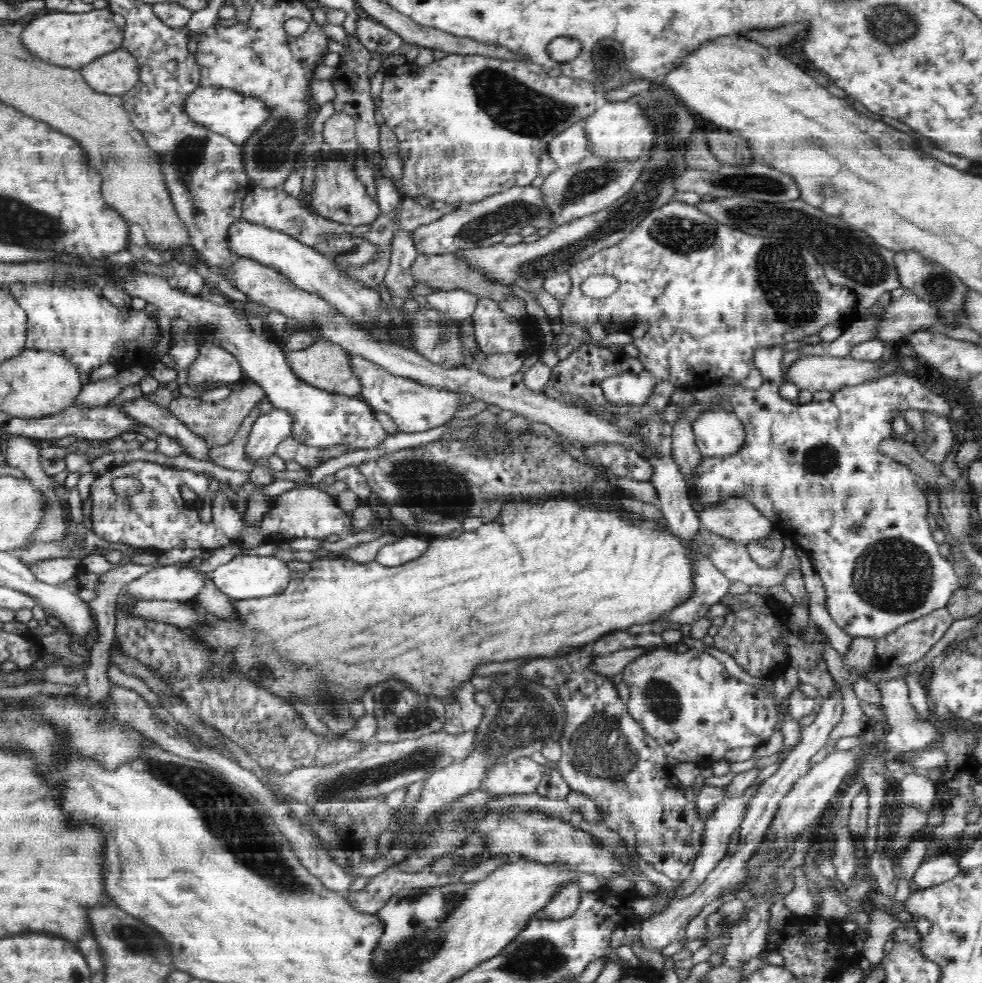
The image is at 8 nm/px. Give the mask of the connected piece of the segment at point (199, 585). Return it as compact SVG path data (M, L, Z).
M178 565L154 568L126 584L123 592L144 600L194 600L206 586L206 577L200 571Z

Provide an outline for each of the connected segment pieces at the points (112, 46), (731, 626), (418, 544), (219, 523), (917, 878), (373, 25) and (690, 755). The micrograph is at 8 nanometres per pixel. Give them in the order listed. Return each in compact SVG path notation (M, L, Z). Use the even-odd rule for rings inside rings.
M108 6L85 13L45 11L25 24L24 30L21 31L21 44L24 45L24 50L29 52L29 56L34 56L37 60L66 69L81 69L100 58L100 55L122 49L124 31L112 21L112 16L113 12Z
M760 591L756 593L756 596L748 593L742 594L742 596L730 596L728 592L721 599L724 604L732 606L732 614L726 616L726 624L723 624L724 644L720 644L720 646L713 645L714 648L728 652L750 676L756 676L762 679L772 678L791 664L788 643L786 643L786 634L790 632L788 619L793 617L789 607L781 605L772 596L760 596Z
M426 536L402 537L394 543L384 545L375 560L384 566L400 566L428 551L431 539Z
M132 461L114 466L104 474L92 478L89 493L92 499L93 532L108 542L121 542L138 549L158 550L160 552L170 551L173 548L186 550L186 548L216 549L226 546L232 540L241 540L244 530L248 528L243 514L238 513L234 507L233 495L230 489L217 481L210 480L206 473L198 473L178 467L167 467L150 461ZM122 476L133 476L142 484L139 492L133 496L116 495L112 489L114 478Z
M943 851L934 856L927 855L917 868L911 885L917 890L930 889L949 882L949 879L960 872L959 860L950 856L948 852Z
M363 13L356 21L356 36L370 52L378 54L389 54L403 44L403 38L399 34L380 22L372 21Z
M657 648L638 655L622 672L623 681L629 689L628 712L656 742L659 742L664 753L676 759L678 763L690 762L700 767L709 766L713 760L720 760L732 749L758 748L764 740L767 741L780 729L780 707L772 695L731 676L724 664L698 649L679 653Z

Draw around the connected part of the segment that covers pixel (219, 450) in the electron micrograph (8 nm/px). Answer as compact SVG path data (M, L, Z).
M258 406L248 414L248 418L242 421L240 428L236 431L234 438L223 447L209 447L207 458L210 462L230 468L230 470L240 470L240 472L250 472L254 465L246 460L246 440L250 434L254 421L261 416Z

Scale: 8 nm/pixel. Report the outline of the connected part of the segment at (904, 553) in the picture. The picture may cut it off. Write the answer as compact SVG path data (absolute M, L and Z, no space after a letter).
M783 346L756 352L754 363L763 375L760 388L715 384L706 389L690 389L694 399L700 402L715 401L720 395L726 395L746 431L746 442L736 456L700 459L691 490L695 500L704 507L728 498L749 500L768 517L773 530L812 556L825 586L825 605L834 622L852 639L878 640L911 620L944 608L960 582L952 562L940 555L939 544L932 537L934 515L932 502L928 502L927 482L914 468L887 457L878 449L882 440L892 436L891 423L896 414L905 416L913 410L948 416L950 399L941 391L928 389L917 376L901 373L832 390L824 401L794 405L778 391L785 382L782 379L784 354Z

